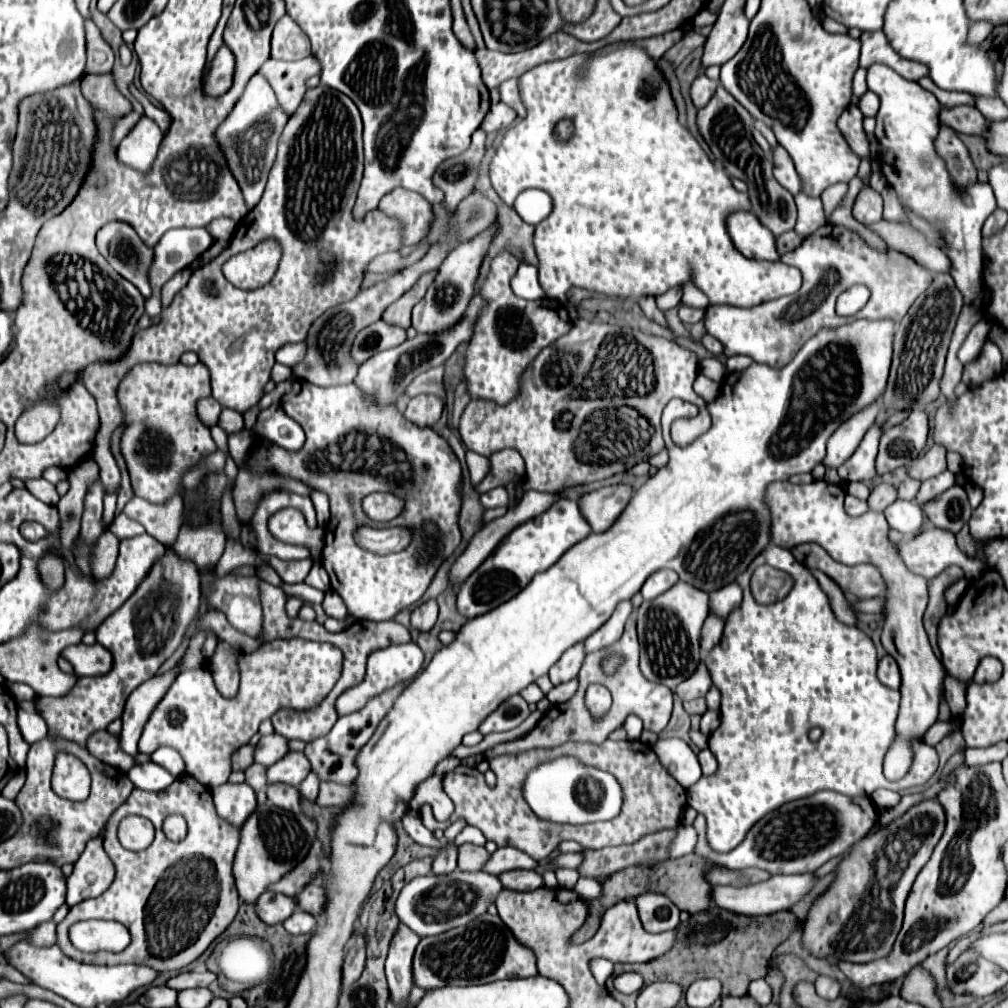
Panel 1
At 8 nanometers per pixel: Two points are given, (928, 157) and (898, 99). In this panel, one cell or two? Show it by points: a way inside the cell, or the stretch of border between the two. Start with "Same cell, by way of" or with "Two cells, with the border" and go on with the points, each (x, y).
Same cell, by way of (917, 128)

